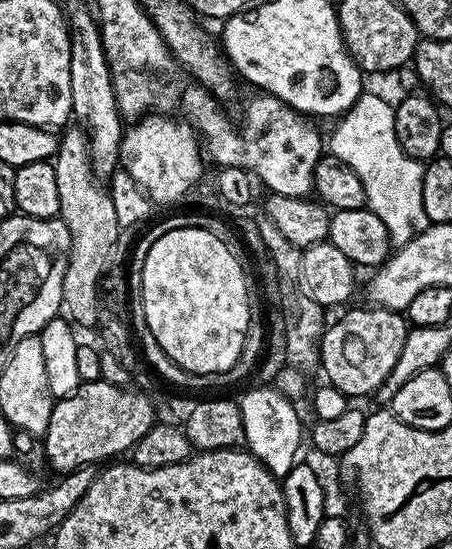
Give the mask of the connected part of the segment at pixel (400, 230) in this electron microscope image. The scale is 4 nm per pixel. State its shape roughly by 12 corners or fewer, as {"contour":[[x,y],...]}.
{"contour":[[362,93],[327,147],[363,181],[389,242],[430,227],[422,160],[403,153],[395,107]]}

